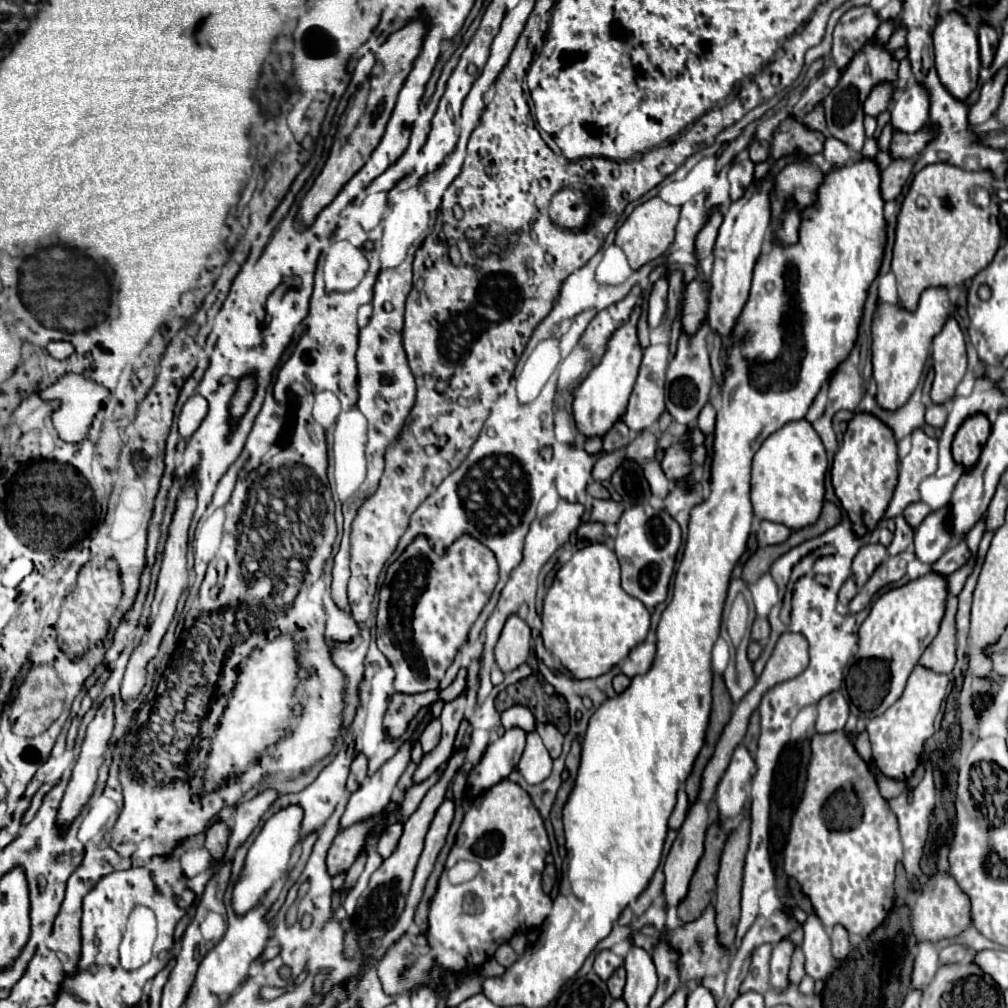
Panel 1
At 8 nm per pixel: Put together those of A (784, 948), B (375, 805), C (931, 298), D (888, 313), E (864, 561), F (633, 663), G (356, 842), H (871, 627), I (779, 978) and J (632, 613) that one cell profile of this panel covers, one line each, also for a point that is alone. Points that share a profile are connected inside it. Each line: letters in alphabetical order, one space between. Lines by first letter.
A I
B
C D
E
F
G
H
J

